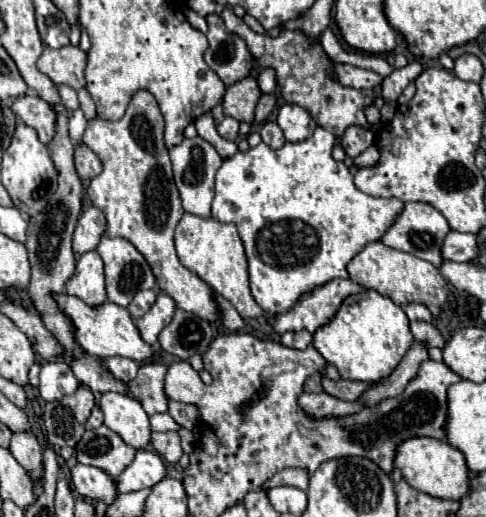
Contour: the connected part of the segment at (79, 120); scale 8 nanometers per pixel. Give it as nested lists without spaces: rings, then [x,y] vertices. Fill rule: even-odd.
[[[81,109],[73,111],[73,113],[71,113],[71,119],[69,119],[69,135],[71,135],[71,139],[73,139],[75,143],[81,141],[85,127],[87,127],[87,119],[85,119],[83,111],[81,111]]]

